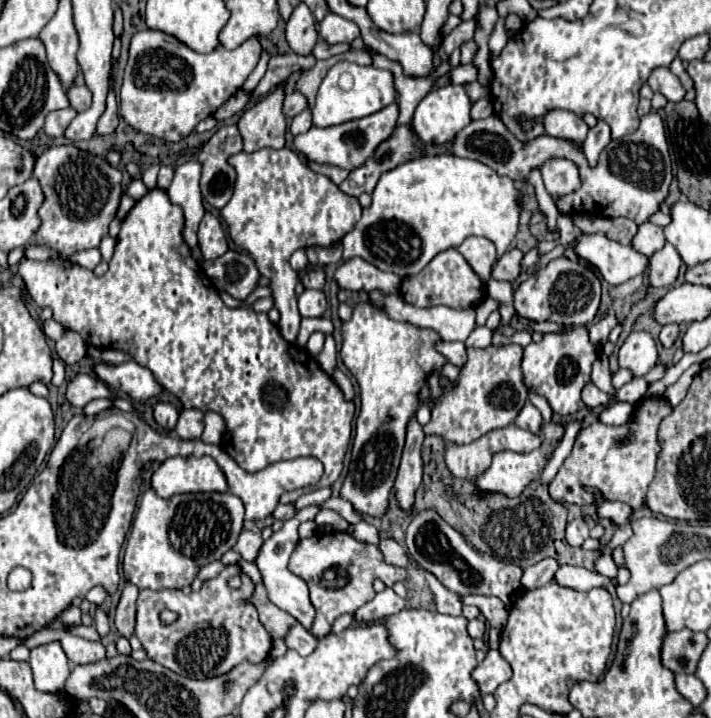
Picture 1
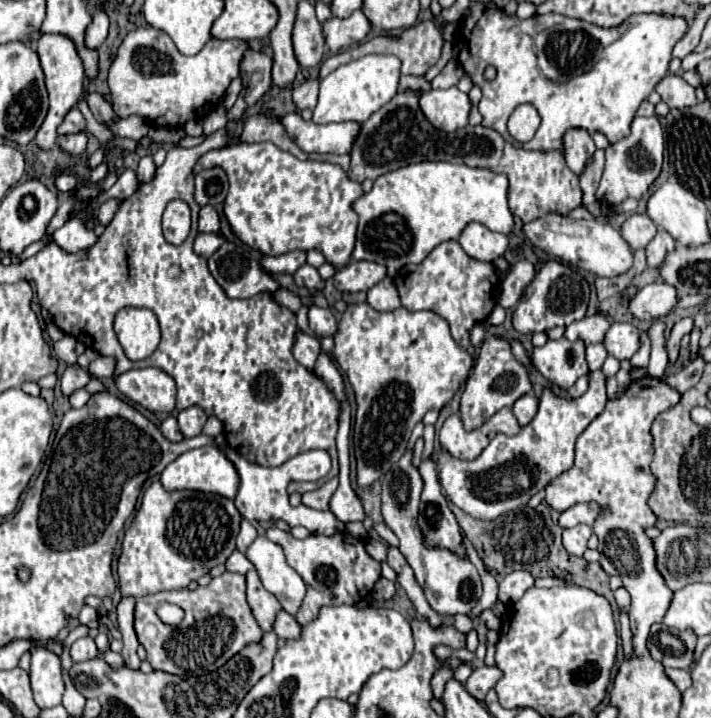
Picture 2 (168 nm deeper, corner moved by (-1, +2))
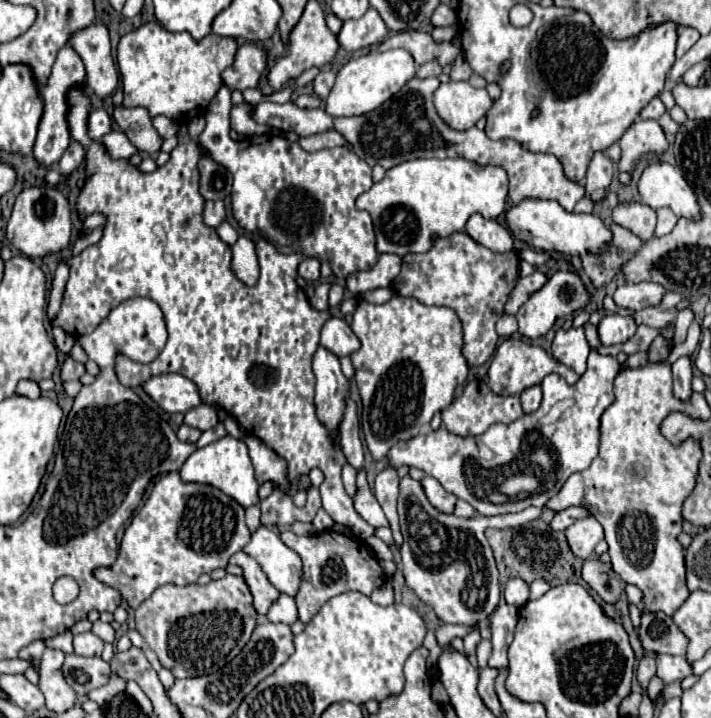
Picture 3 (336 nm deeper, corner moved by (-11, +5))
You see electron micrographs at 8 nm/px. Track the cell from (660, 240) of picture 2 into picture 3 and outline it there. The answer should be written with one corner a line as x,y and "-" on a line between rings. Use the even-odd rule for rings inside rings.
664,207
664,209
660,209
660,211
656,211
658,213
658,227
656,227
656,237
664,237
664,235
668,235
672,229
674,229
674,225
676,225
676,215
672,215
672,211
668,211
668,207

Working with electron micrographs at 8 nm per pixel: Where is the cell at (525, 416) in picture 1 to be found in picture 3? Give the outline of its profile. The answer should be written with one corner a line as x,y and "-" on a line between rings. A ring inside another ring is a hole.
540,385
526,389
526,391
520,395
520,401
522,401
522,409
524,409
526,413
538,411
538,407
540,407
540,403
542,403
542,391
540,391

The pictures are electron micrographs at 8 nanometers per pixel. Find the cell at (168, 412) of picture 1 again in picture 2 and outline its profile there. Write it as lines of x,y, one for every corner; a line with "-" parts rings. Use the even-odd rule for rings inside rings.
168,416
168,418
162,422
160,430
162,430
162,434
164,434
170,442
180,442
180,440
184,440
184,434
178,430
178,424
176,424
176,418
174,418
174,416

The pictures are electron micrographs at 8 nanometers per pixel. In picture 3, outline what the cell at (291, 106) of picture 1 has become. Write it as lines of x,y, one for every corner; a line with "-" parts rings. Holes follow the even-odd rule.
326,69
326,71
320,71
314,79
314,93
320,97
320,99
326,99
332,85
334,85
334,79
336,79
336,73

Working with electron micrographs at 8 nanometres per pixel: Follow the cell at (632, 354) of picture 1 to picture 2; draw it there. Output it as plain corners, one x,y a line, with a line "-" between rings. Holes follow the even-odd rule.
612,322
604,336
604,346
608,354
612,354
618,360
632,358
632,354
640,346
638,328
632,324
624,324
624,322

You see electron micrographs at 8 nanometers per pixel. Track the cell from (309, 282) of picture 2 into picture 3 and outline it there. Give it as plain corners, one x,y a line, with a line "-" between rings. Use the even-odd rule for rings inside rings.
306,257
298,267
300,277
304,277
308,283
318,283
320,279
320,261
314,257

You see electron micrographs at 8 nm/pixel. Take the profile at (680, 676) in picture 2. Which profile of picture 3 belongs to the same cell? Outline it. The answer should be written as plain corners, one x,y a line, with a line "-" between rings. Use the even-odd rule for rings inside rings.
658,655
656,665
658,665
656,675
660,679
664,679
664,683
674,683
674,681
680,681
680,679
692,675
692,665
686,661
686,657

